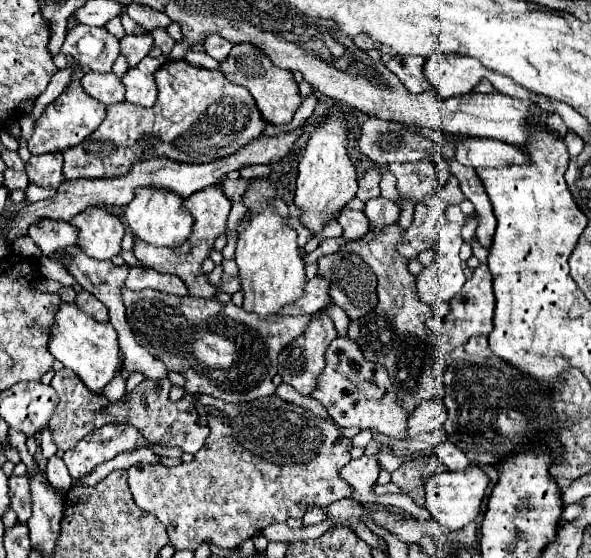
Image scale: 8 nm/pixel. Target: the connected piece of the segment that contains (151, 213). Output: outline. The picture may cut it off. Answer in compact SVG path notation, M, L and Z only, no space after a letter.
M160 187L136 189L134 199L124 209L124 219L136 237L140 237L142 241L150 245L158 245L158 247L182 245L188 239L192 231L192 223L194 223L192 215L184 207L184 197L178 197L174 191L160 189Z

